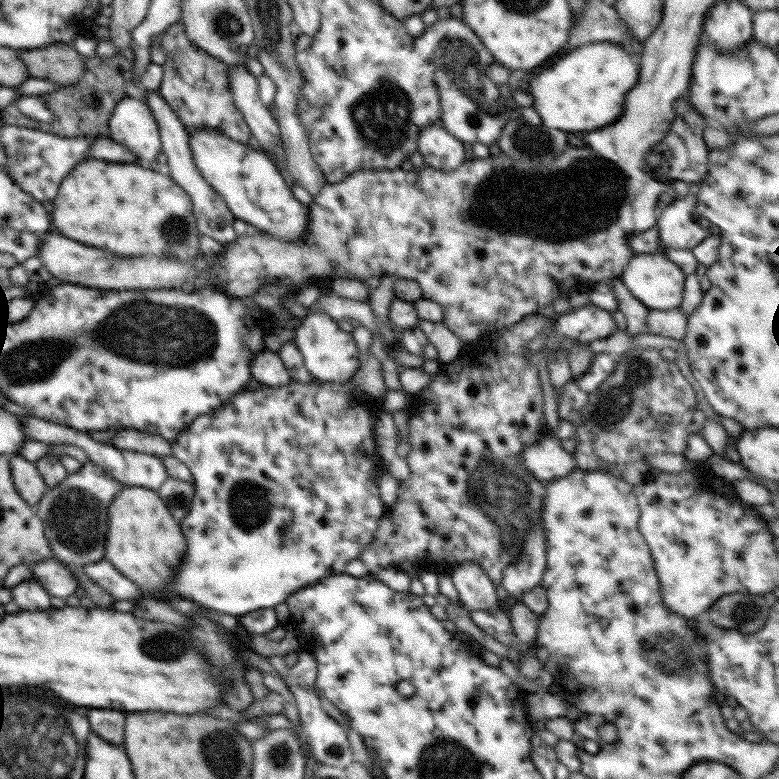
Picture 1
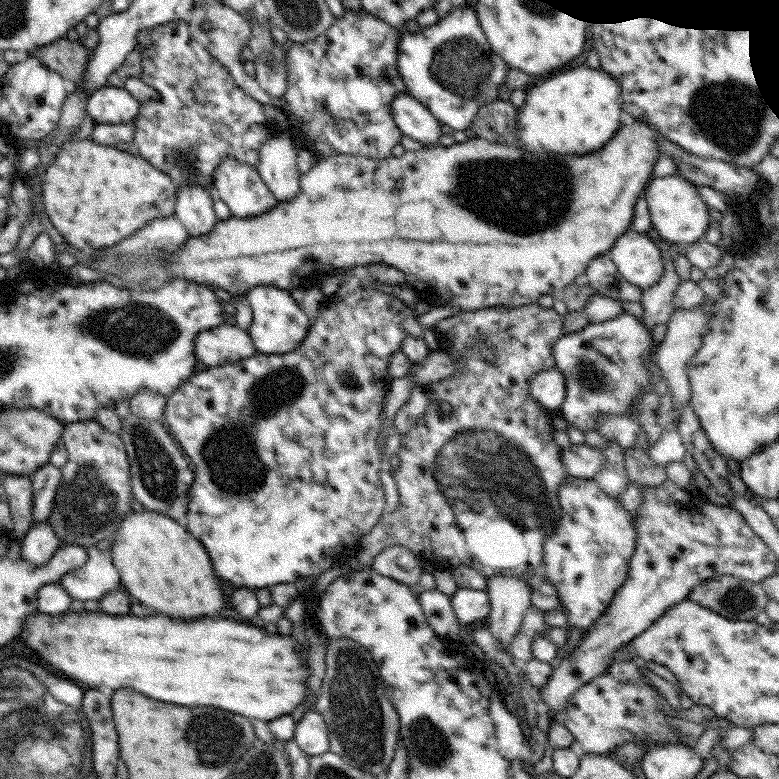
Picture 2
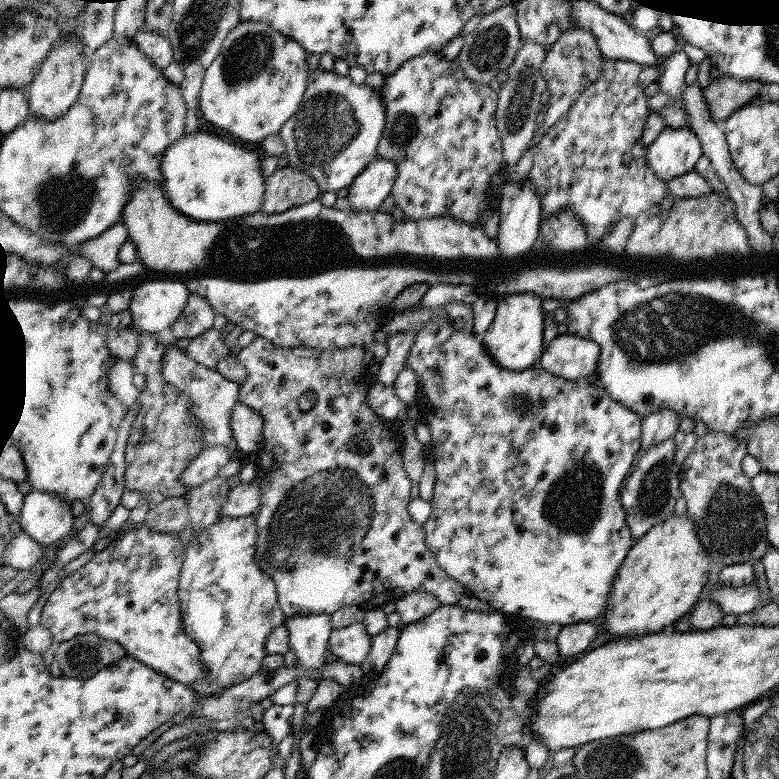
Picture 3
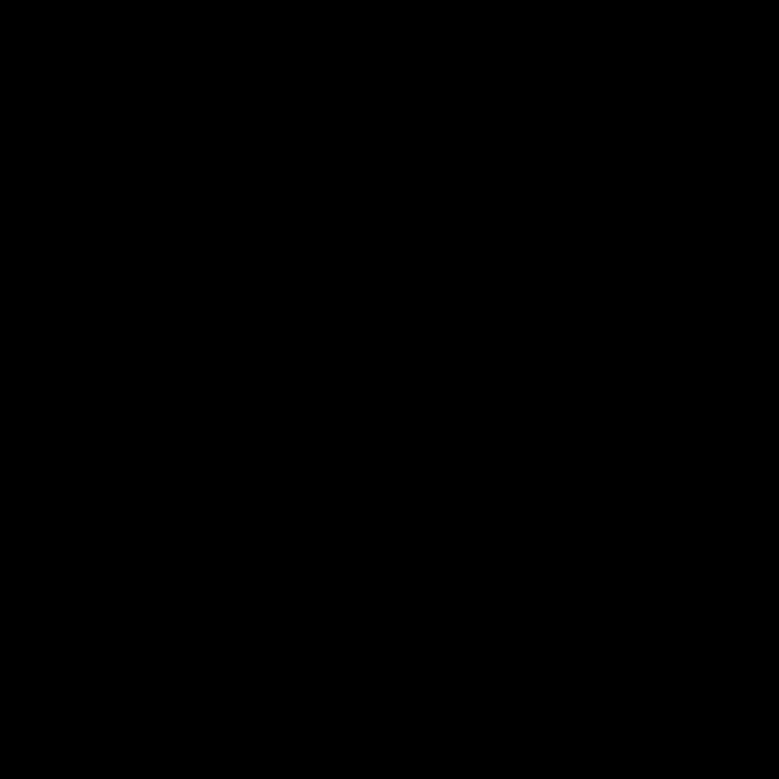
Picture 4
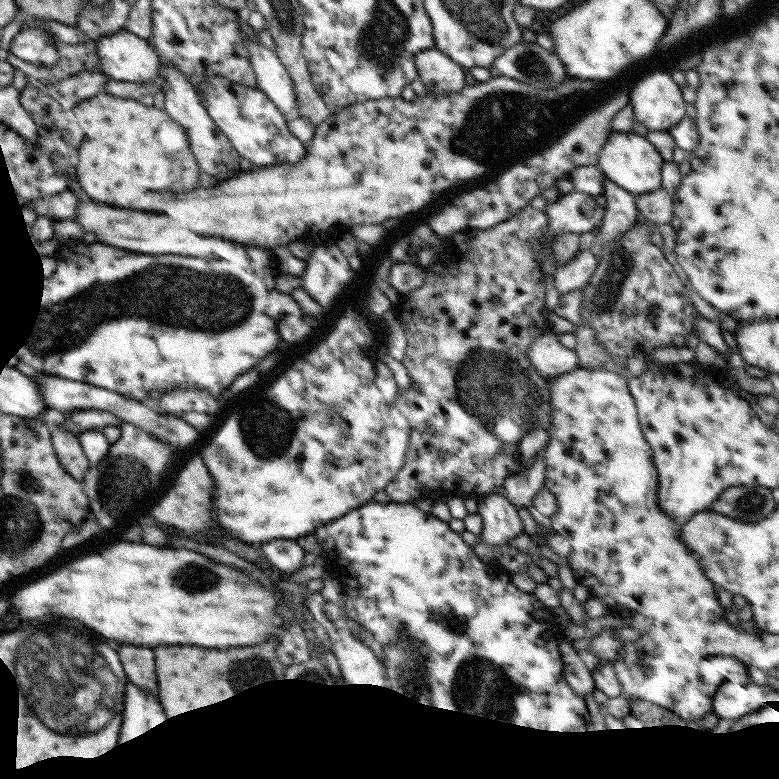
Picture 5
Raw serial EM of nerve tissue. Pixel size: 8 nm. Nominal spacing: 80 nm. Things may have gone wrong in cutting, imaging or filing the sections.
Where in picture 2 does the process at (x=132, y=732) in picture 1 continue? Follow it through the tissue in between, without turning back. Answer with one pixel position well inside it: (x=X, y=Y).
(x=174, y=754)

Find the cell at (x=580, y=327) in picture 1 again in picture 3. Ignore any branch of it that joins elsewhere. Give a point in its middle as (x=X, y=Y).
(x=208, y=349)

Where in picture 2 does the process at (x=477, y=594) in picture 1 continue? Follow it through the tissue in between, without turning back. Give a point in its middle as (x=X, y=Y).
(x=471, y=606)

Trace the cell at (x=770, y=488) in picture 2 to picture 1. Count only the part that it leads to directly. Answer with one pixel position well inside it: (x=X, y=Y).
(x=776, y=453)

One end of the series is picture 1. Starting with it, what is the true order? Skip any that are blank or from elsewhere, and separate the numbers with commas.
1, 5, 3, 2

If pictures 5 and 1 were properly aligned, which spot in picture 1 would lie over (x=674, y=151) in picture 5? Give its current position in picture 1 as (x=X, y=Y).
(x=697, y=270)

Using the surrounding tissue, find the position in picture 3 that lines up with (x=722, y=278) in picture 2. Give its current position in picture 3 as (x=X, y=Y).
(x=77, y=317)

